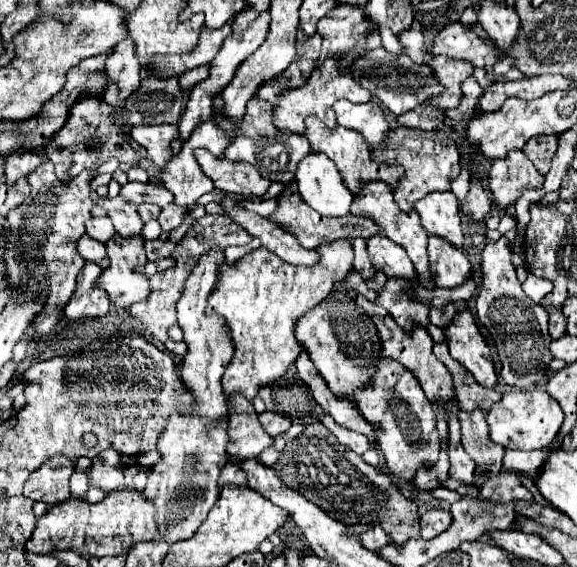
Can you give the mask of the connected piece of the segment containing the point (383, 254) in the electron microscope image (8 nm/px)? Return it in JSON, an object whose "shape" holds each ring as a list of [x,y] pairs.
{"shape":[[[372,235],[368,239],[368,255],[372,265],[386,273],[388,277],[406,277],[406,279],[414,279],[414,265],[410,263],[410,257],[406,255],[406,251],[390,241],[386,235]]]}

